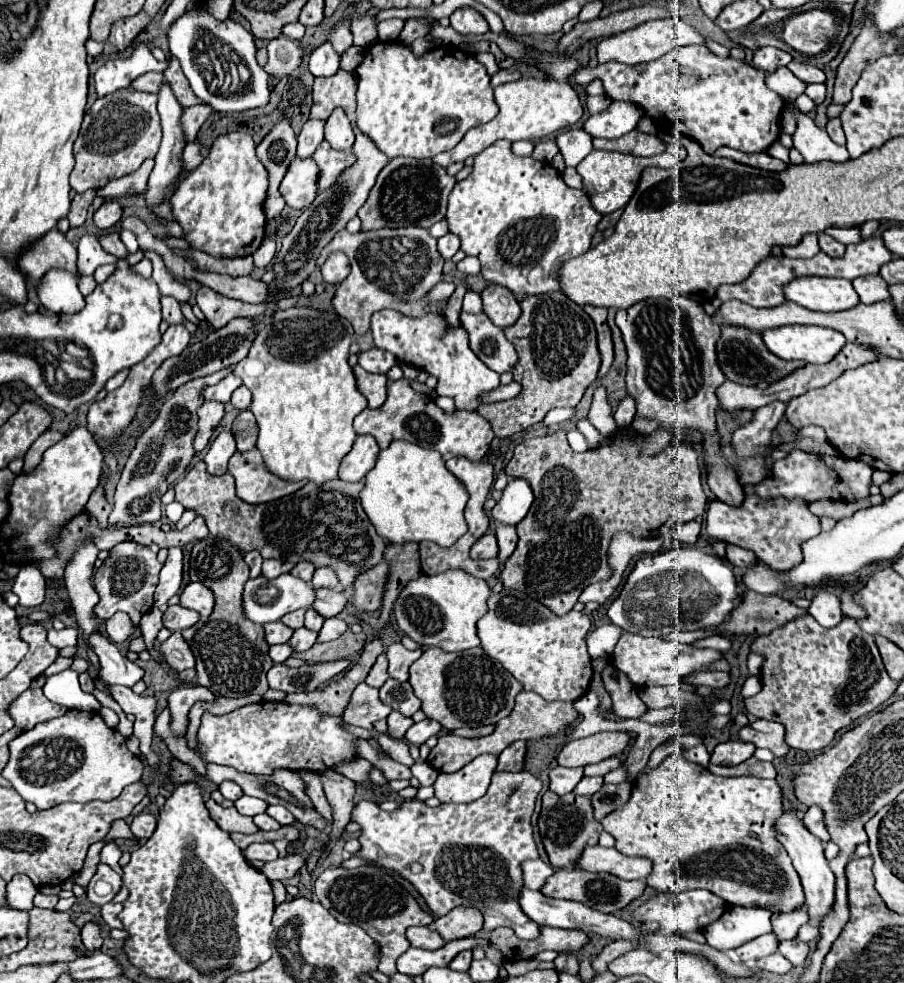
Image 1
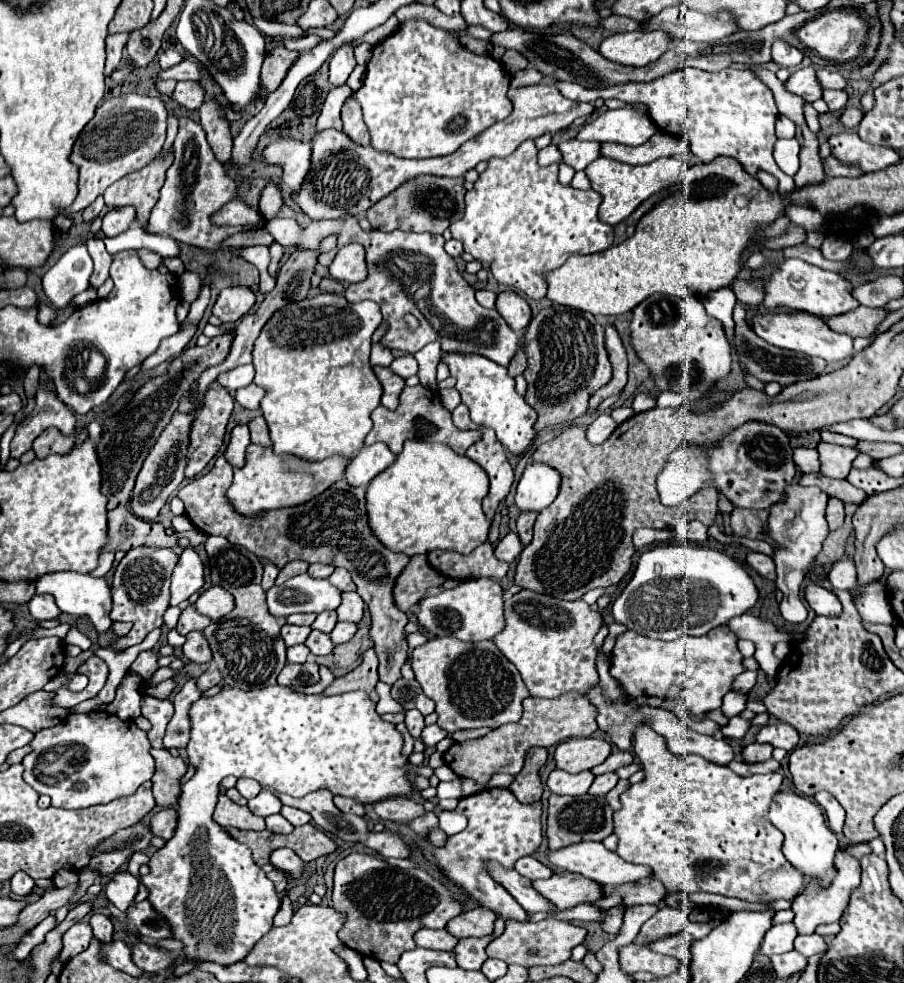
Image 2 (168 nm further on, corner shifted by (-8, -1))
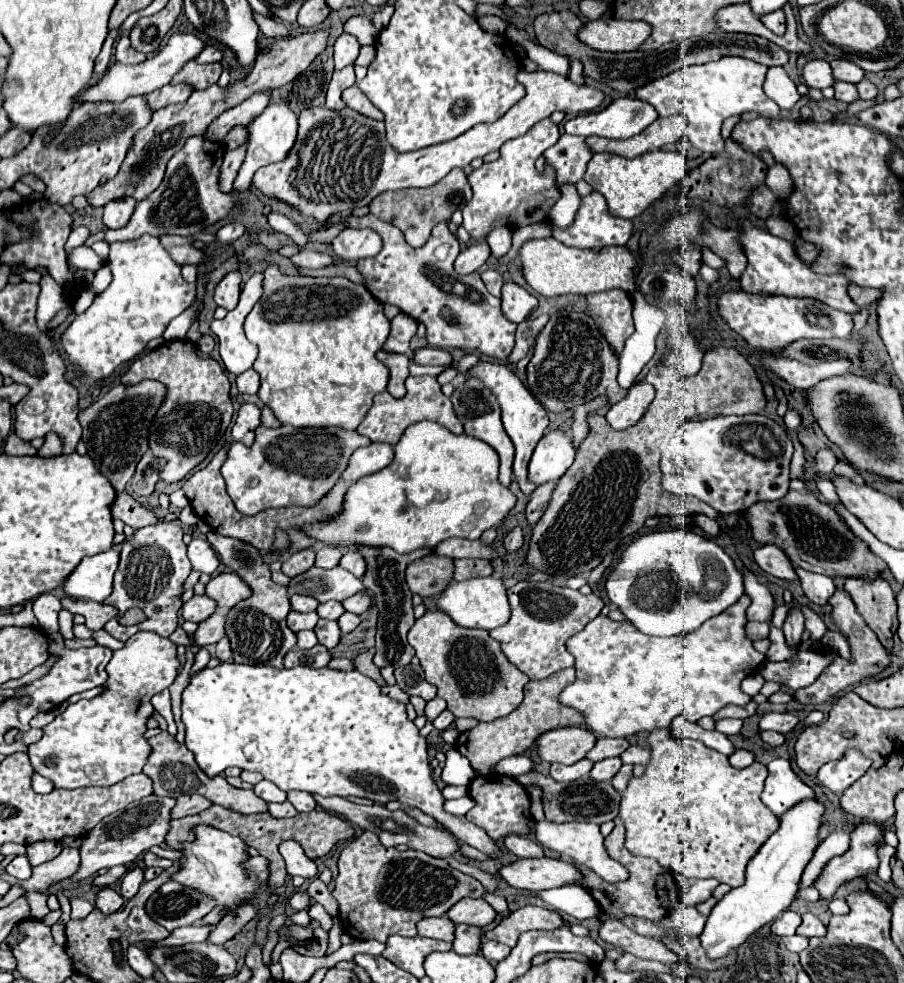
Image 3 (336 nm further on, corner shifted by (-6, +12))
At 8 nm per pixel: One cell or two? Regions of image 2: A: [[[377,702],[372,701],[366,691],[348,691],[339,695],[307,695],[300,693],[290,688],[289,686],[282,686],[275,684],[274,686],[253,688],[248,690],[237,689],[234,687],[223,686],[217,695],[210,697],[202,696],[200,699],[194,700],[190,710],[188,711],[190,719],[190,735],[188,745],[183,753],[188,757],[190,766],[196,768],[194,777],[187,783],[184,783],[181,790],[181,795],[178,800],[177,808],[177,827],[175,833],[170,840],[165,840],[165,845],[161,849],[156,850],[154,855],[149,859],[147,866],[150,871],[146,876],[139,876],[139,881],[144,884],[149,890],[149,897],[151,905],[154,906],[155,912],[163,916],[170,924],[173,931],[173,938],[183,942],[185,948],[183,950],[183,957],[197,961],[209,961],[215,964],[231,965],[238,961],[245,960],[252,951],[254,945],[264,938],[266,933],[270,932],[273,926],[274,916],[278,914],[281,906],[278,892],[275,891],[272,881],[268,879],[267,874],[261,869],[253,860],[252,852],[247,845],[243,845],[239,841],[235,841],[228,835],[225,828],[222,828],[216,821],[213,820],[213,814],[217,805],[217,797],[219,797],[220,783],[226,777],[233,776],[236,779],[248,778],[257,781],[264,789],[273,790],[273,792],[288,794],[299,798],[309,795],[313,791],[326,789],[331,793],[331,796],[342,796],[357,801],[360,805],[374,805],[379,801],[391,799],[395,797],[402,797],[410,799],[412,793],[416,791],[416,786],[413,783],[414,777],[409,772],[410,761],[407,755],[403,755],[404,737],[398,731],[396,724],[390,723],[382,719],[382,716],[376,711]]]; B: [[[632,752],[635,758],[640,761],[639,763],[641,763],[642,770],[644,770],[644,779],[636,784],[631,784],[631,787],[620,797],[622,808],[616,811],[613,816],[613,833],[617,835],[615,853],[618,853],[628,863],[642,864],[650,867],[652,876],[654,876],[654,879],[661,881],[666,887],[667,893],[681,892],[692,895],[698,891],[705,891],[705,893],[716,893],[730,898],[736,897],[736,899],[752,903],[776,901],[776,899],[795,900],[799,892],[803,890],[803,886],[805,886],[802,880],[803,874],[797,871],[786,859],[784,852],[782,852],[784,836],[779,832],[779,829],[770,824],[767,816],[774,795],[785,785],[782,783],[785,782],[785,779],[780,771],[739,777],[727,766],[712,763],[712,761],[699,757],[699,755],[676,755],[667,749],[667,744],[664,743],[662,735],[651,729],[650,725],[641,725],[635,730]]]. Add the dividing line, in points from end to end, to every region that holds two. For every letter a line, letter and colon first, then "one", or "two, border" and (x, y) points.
A: one
B: one

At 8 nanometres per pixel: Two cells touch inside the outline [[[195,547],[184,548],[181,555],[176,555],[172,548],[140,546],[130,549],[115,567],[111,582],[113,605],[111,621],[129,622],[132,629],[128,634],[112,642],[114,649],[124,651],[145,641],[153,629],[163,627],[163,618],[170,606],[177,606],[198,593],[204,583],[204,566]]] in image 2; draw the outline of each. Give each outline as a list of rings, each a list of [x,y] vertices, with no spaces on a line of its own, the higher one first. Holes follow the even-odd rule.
[[[140,546],[127,551],[115,567],[114,579],[111,582],[113,605],[110,619],[112,622],[129,622],[132,629],[112,642],[114,649],[124,651],[140,644],[153,629],[163,627],[164,615],[170,608],[171,572],[174,571],[178,560],[179,556],[172,548]]]
[[[189,546],[179,555],[178,564],[171,572],[170,606],[177,606],[198,593],[204,583],[204,566],[195,547]]]

